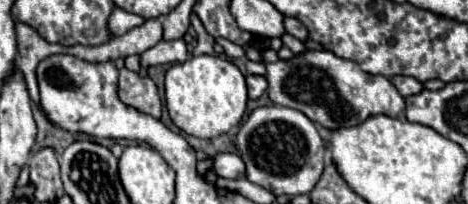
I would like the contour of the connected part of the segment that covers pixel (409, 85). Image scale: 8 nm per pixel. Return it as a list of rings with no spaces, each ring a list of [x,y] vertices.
[[[398,75],[398,77],[392,77],[392,83],[400,91],[400,95],[404,95],[404,97],[416,95],[416,93],[420,93],[424,89],[424,85],[420,81],[416,81],[414,77],[402,77],[402,75]]]

